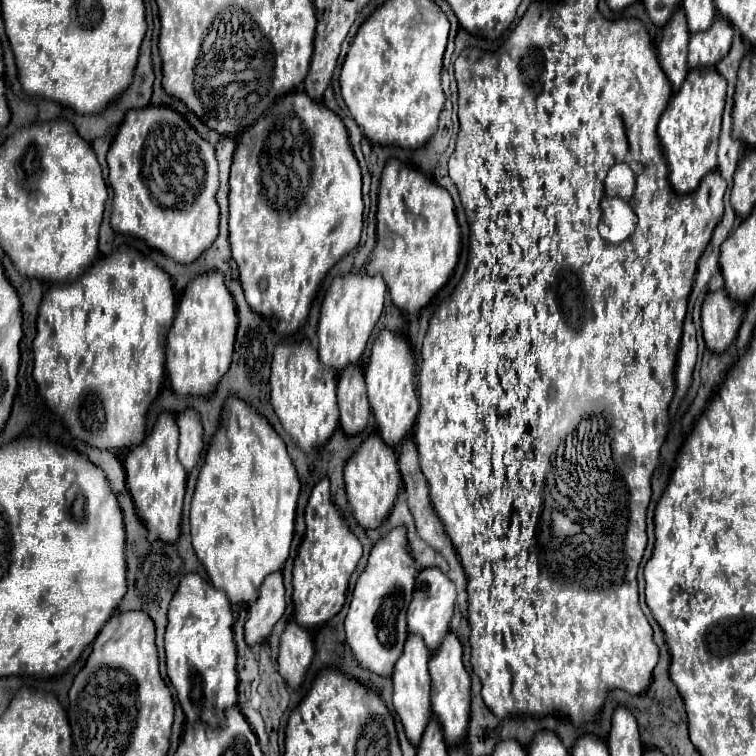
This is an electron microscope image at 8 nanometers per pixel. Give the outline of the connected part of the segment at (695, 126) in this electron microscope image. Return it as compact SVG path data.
M713 68L689 70L679 92L667 102L659 120L659 140L669 160L669 174L675 192L693 192L701 178L717 168L717 140L721 132L721 116L725 108L725 78Z

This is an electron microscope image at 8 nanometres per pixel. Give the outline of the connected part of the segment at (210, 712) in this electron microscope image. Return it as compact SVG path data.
M199 574L181 578L165 628L167 674L177 690L177 698L189 722L207 722L217 726L221 712L237 704L237 670L235 670L235 640L233 640L233 610L225 592L213 588Z

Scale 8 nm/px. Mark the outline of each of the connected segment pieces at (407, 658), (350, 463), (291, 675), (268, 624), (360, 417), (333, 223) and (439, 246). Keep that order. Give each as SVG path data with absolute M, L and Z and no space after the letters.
M409 634L405 640L405 648L401 658L397 660L393 668L393 708L399 714L405 734L413 746L417 746L425 726L427 718L431 718L431 704L429 704L429 672L427 672L427 662L429 662L431 652L427 650L423 638Z
M369 434L361 442L361 446L351 454L351 458L345 462L343 474L345 474L345 490L347 490L349 506L353 510L355 520L365 530L377 528L391 512L391 506L401 488L401 474L397 468L395 450L387 446L379 434Z
M289 622L285 632L281 634L277 664L281 676L291 688L301 686L305 672L311 664L311 658L313 658L311 634L305 628L297 626L295 622Z
M269 574L257 590L257 598L249 604L249 618L245 622L245 638L251 646L257 646L265 638L269 638L275 622L285 612L285 588L283 574Z
M351 364L339 374L337 400L341 412L341 428L345 430L347 436L359 434L369 418L365 374L359 364Z
M297 90L297 92L289 92L283 98L279 98L239 140L237 150L233 154L233 164L231 164L231 178L229 178L229 242L231 242L231 254L233 260L239 266L239 278L245 290L245 298L249 302L249 306L257 312L263 314L273 328L279 334L293 334L295 330L299 330L309 314L309 306L311 300L321 284L321 280L325 278L325 274L329 272L329 268L333 268L343 256L347 256L361 238L361 228L363 228L363 200L361 200L361 168L359 162L351 150L349 144L349 134L345 124L341 122L341 118L337 114L333 114L323 102L315 102L311 96L307 96L305 92Z
M397 158L387 160L379 182L377 246L365 266L371 266L371 274L383 274L393 304L405 314L417 314L427 306L449 280L457 264L459 242L451 194L421 170L409 168Z

